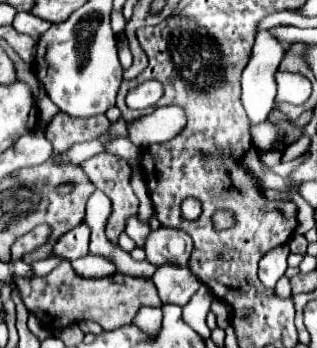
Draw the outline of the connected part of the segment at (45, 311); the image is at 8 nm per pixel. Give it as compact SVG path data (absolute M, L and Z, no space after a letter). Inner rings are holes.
M58 265L46 277L22 279L16 277L16 287L24 305L34 311L48 329L58 331L66 325L80 321L96 321L104 327L104 331L114 331L132 323L138 307L162 307L160 297L152 279L146 277L130 277L124 273L114 273L108 277L80 277L74 273L72 265Z

